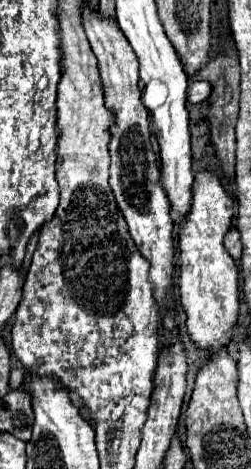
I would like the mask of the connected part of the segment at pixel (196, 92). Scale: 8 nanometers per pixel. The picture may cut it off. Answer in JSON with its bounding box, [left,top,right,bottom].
[188,81,212,103]

